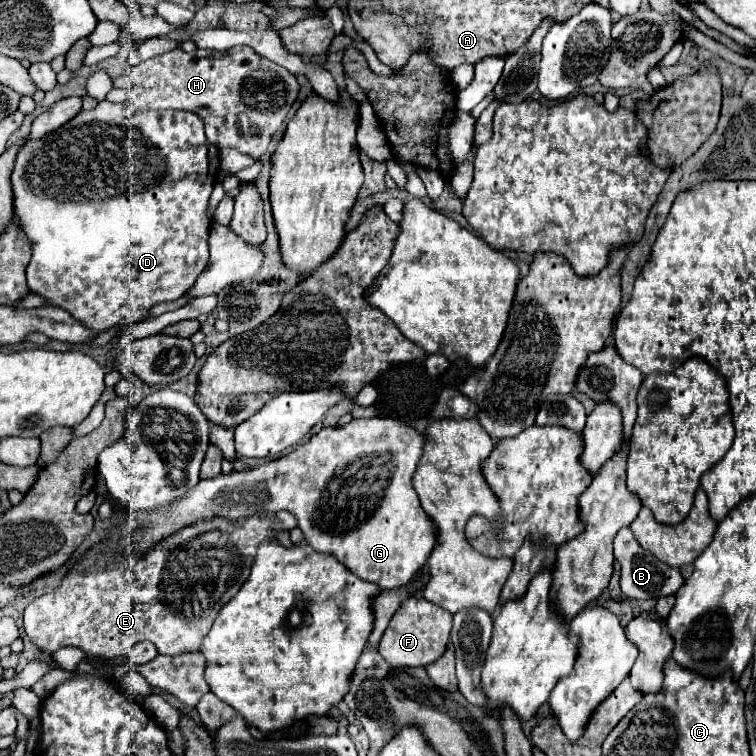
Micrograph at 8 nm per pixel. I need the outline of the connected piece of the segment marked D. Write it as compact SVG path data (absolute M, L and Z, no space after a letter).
M99 102L89 112L79 112L67 124L49 132L39 140L27 138L25 144L19 148L15 166L11 172L11 188L13 188L13 210L15 222L23 228L25 236L31 242L31 262L27 266L27 286L33 294L39 294L51 306L59 306L67 310L77 322L83 322L93 332L105 332L109 328L129 328L141 320L151 316L151 308L155 304L177 300L183 296L203 272L209 260L209 226L211 220L207 218L209 196L213 192L215 178L219 174L219 150L213 144L207 144L203 132L203 120L193 112L179 112L179 110L137 110L131 104L113 104L113 102Z

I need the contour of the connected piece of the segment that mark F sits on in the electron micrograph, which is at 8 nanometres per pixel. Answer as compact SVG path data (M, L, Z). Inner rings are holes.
M409 596L401 606L399 612L393 616L393 622L387 626L381 644L379 654L391 664L391 666L425 666L435 662L449 642L451 634L451 614L425 598Z

